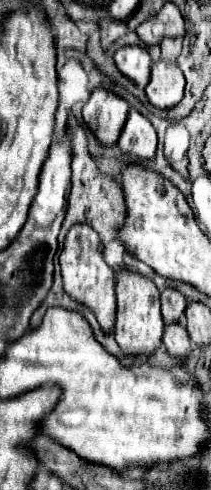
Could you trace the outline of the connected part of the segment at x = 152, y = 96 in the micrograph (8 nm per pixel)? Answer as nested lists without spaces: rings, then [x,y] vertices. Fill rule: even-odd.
[[[158,61],[152,67],[150,83],[146,85],[148,101],[158,109],[170,109],[178,105],[178,101],[184,95],[184,75],[176,63],[164,63]]]

